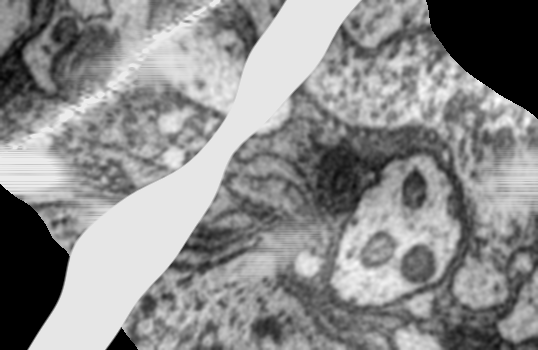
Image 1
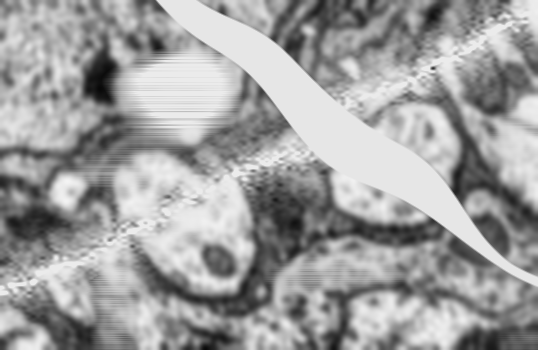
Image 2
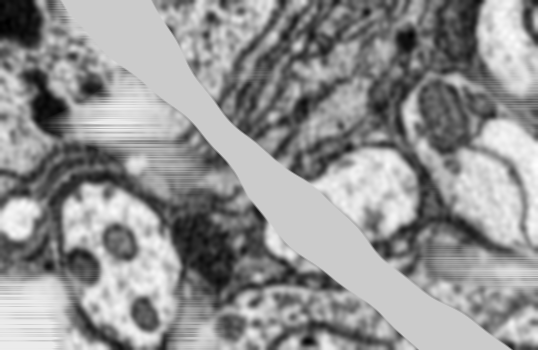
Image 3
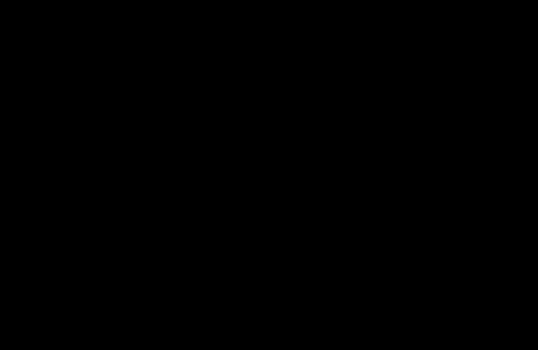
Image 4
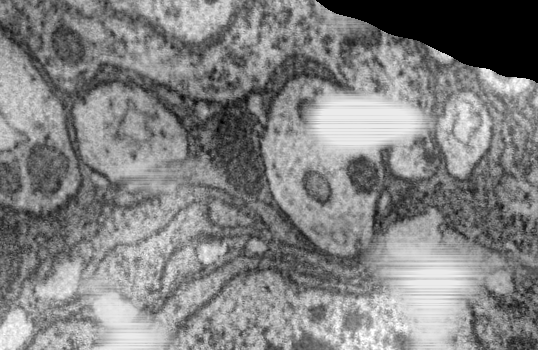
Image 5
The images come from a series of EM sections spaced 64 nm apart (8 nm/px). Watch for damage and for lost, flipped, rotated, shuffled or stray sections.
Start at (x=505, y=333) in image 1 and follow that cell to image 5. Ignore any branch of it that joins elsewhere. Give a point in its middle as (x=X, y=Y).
(x=463, y=134)

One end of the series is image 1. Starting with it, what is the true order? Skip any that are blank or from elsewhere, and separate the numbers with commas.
1, 2, 3, 5

